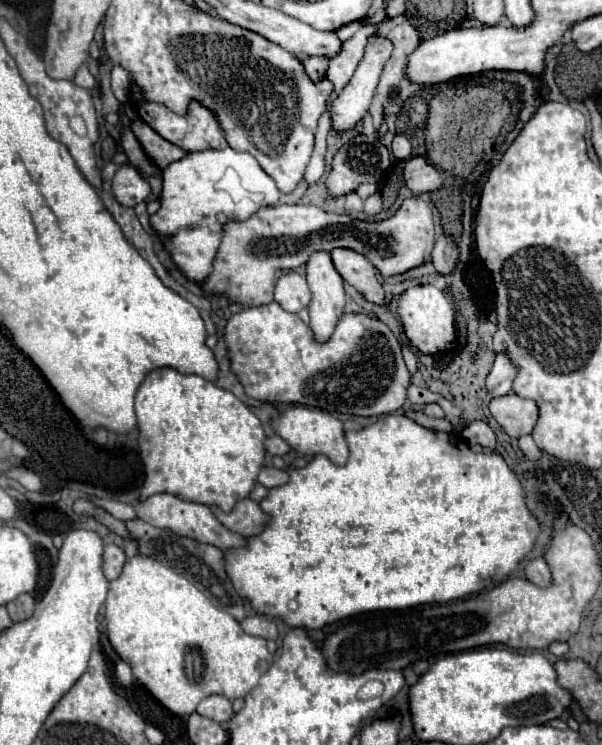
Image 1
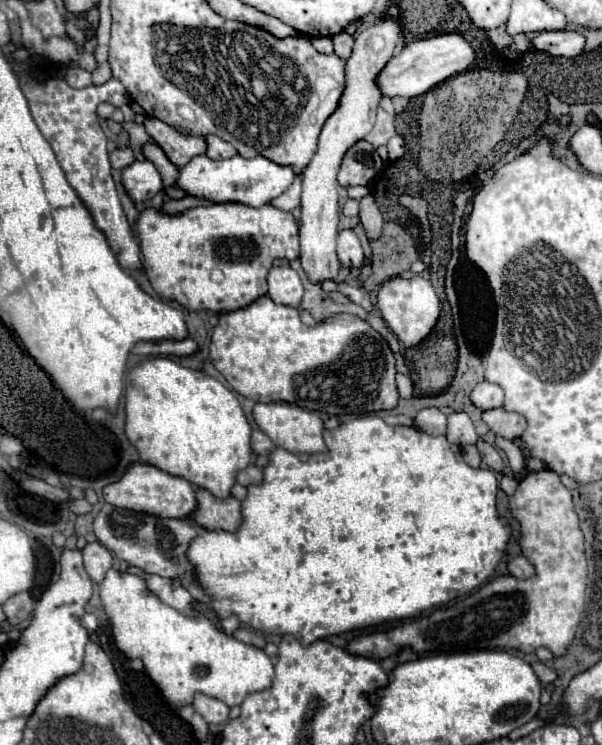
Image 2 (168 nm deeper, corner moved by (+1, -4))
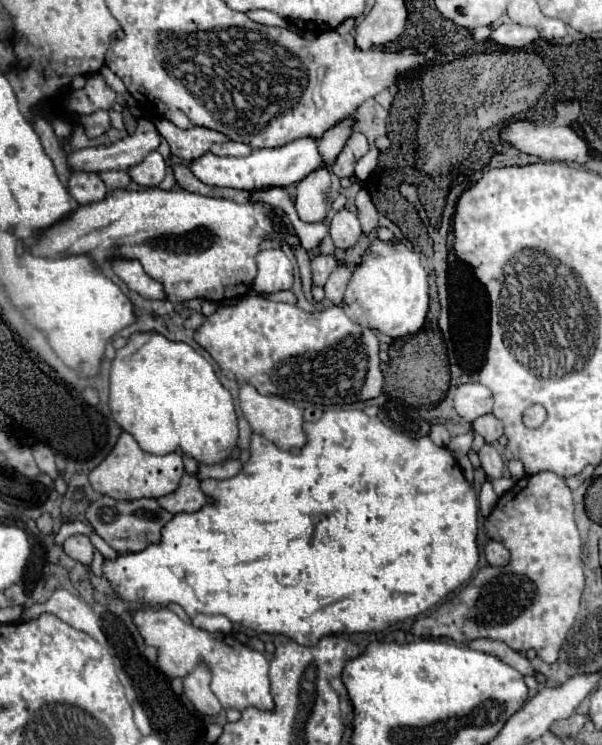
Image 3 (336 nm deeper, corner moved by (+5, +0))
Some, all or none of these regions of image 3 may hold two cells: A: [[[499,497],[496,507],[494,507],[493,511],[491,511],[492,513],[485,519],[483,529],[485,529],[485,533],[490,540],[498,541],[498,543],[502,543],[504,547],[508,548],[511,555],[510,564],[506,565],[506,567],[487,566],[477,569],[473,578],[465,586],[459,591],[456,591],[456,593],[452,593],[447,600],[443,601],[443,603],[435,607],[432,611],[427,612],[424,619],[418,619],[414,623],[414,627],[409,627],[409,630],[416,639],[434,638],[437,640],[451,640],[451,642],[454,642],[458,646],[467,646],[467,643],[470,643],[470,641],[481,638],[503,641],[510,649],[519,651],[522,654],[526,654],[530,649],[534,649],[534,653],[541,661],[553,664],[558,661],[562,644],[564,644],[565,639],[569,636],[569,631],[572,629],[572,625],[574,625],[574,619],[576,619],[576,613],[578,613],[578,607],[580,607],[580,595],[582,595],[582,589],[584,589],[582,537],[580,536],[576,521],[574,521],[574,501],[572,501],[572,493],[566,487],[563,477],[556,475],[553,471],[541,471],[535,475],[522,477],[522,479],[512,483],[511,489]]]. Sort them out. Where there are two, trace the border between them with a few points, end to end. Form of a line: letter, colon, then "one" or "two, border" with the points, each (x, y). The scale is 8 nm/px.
A: one

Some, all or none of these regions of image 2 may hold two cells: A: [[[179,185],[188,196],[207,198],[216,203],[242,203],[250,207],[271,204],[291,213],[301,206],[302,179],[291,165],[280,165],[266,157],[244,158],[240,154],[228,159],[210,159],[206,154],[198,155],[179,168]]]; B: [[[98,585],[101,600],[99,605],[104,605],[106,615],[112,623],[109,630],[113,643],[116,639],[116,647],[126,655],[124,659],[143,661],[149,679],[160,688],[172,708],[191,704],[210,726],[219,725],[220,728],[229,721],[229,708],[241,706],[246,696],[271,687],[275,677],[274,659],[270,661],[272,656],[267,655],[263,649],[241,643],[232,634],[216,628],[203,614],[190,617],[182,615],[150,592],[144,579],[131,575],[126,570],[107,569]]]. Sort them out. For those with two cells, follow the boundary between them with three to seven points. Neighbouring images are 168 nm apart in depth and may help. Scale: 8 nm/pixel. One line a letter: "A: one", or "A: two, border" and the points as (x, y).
A: two, border (299, 176), (284, 191), (270, 203)
B: two, border (191, 703), (192, 697), (196, 693), (202, 692), (223, 701), (229, 707)

